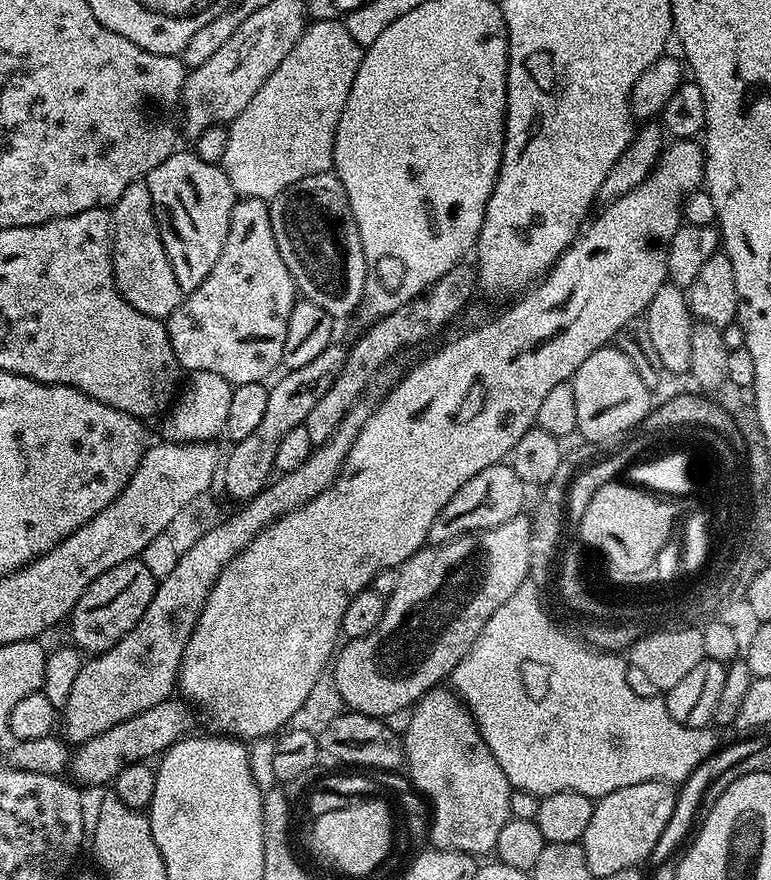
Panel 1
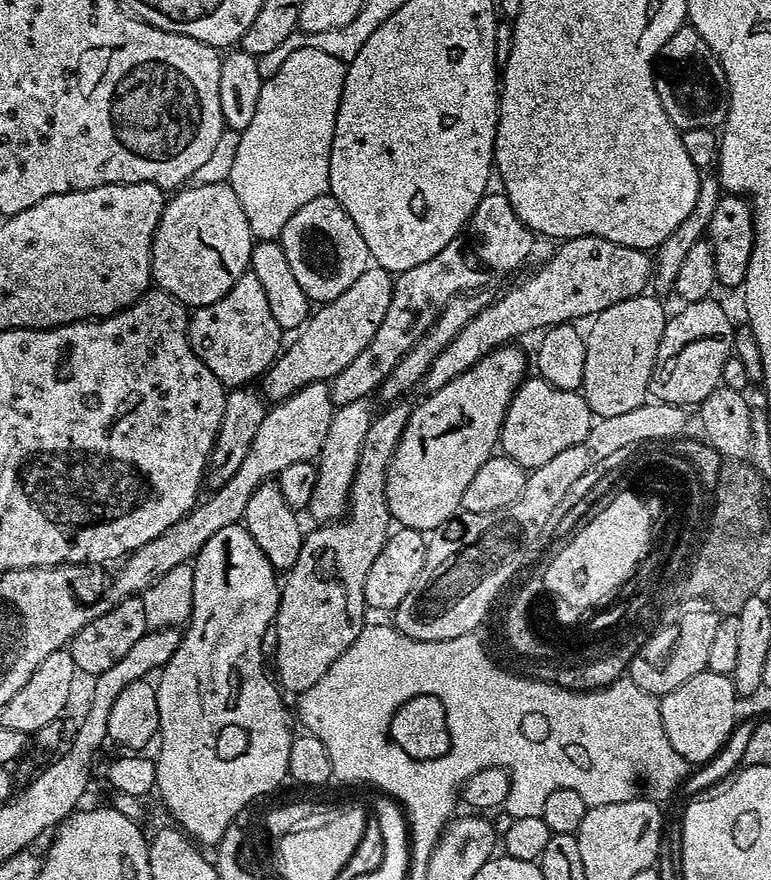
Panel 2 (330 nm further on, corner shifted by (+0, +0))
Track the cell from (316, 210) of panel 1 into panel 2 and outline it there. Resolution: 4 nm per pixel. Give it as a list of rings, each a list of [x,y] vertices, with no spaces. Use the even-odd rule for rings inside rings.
[[[331,194],[306,202],[306,206],[282,226],[278,242],[286,254],[286,262],[290,262],[294,278],[298,278],[298,286],[302,286],[312,302],[327,302],[346,294],[370,267],[368,247],[362,234],[358,234],[358,226],[354,226],[350,214],[342,210]]]

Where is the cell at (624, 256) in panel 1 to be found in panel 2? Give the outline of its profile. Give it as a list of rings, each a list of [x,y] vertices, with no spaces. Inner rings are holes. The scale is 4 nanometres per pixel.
[[[520,346],[496,348],[488,356],[439,389],[427,395],[417,409],[414,408],[404,427],[404,434],[396,448],[392,464],[388,467],[388,508],[392,511],[393,521],[401,528],[413,528],[425,534],[435,533],[444,527],[461,511],[466,488],[474,482],[478,470],[497,451],[500,443],[500,431],[508,414],[508,407],[521,384],[526,379],[524,371],[530,364],[524,361],[524,352]]]

